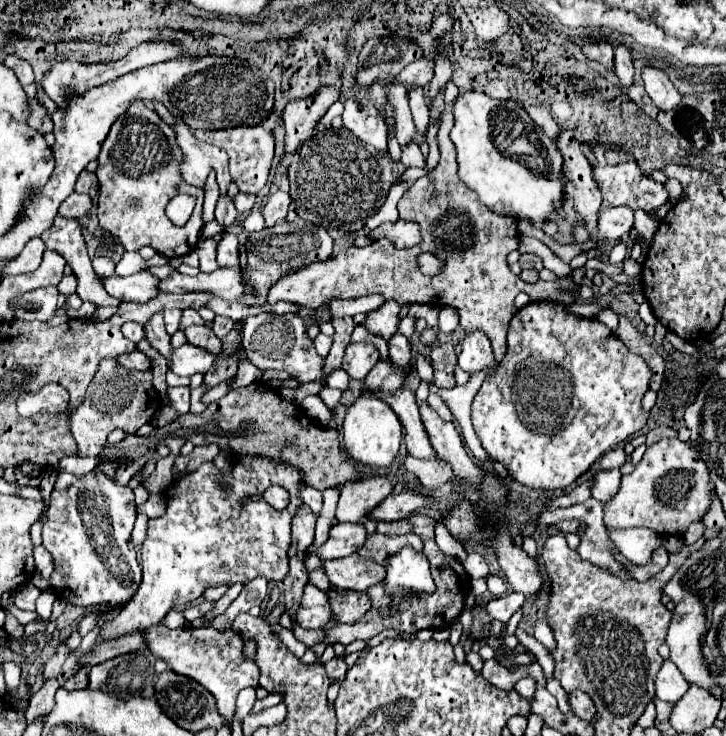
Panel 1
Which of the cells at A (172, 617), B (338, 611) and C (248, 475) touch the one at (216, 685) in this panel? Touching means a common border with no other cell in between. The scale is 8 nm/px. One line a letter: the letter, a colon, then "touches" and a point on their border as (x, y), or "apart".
A: touches (174, 628)
B: apart
C: touches (150, 626)

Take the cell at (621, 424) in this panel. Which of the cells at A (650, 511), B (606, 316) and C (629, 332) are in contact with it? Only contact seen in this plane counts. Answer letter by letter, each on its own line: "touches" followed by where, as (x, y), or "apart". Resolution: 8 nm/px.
A: apart
B: touches (604, 325)
C: touches (637, 355)

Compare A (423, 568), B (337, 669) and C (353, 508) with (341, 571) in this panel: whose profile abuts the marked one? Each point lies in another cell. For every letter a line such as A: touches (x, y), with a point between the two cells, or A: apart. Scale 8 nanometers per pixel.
A: touches (386, 572)
B: apart
C: apart

